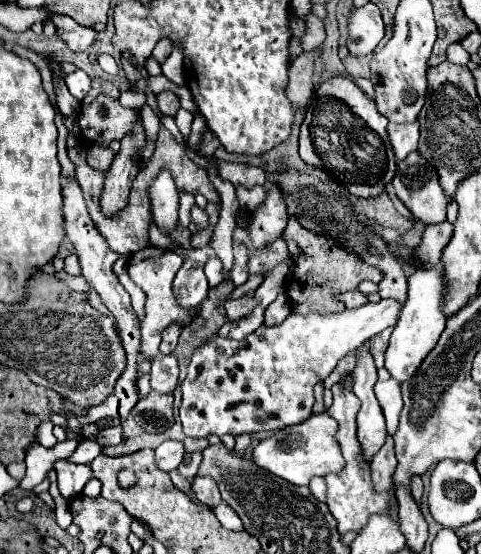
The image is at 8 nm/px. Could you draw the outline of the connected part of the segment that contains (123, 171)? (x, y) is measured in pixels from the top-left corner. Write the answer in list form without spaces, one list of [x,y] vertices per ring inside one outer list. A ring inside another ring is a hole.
[[[135,126],[135,134],[131,138],[123,138],[121,152],[115,156],[111,168],[107,170],[105,186],[101,192],[101,212],[107,218],[115,218],[121,210],[125,210],[129,202],[131,182],[137,176],[137,164],[131,160],[135,152],[135,142],[139,142],[139,126]]]

